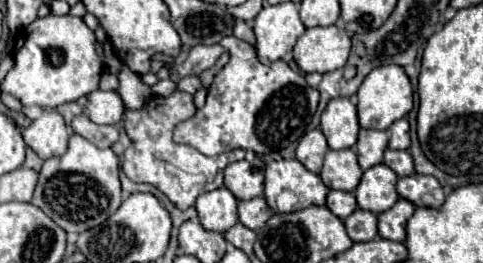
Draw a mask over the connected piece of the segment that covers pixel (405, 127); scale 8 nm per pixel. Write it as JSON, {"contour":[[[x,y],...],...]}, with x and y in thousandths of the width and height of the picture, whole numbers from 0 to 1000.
{"contour":[[[843,452],[818,460],[805,490],[805,567],[847,567],[851,521],[847,521],[847,468]]]}

